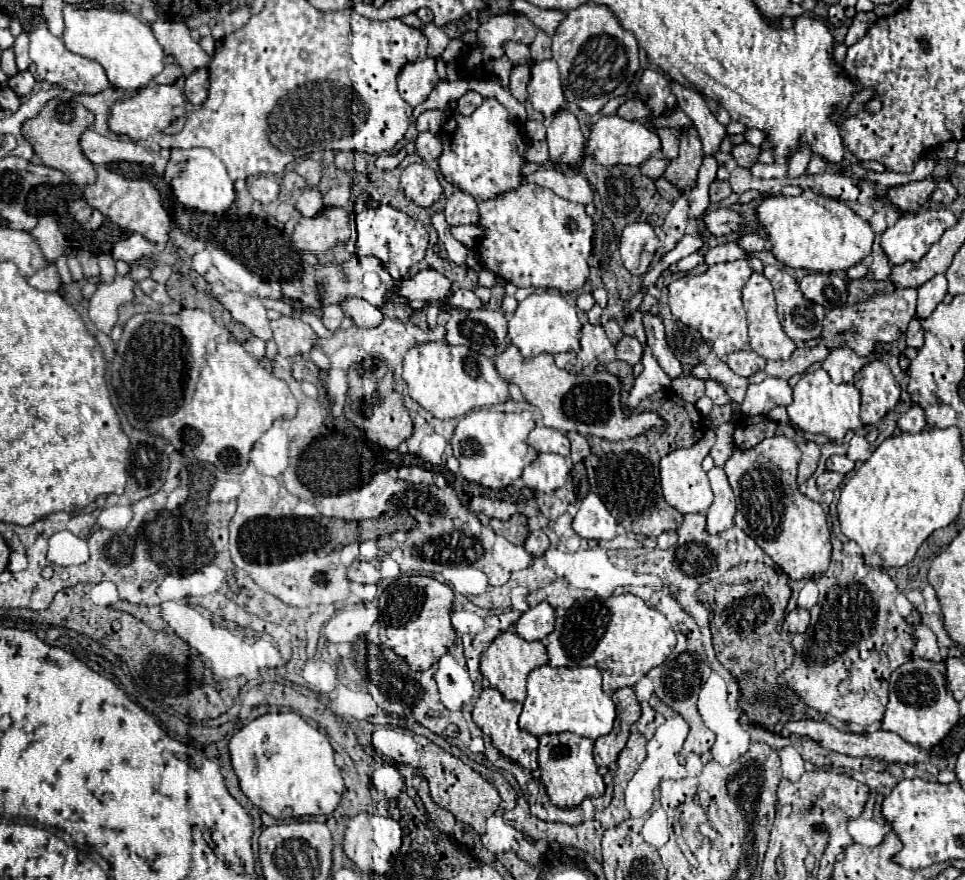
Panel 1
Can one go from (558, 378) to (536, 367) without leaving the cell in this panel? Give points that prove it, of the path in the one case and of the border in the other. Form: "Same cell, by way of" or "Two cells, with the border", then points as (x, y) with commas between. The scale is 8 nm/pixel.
Same cell, by way of (549, 369)

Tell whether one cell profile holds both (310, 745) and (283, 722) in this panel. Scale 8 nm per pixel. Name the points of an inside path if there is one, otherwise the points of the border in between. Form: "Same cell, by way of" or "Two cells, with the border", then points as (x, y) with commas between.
Same cell, by way of (297, 736)

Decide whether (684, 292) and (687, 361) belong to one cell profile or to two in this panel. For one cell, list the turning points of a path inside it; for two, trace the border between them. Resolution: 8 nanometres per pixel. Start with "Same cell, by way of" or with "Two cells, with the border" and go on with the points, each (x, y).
Two cells, with the border (668, 291), (668, 305), (672, 315), (684, 325), (697, 329), (711, 350)

